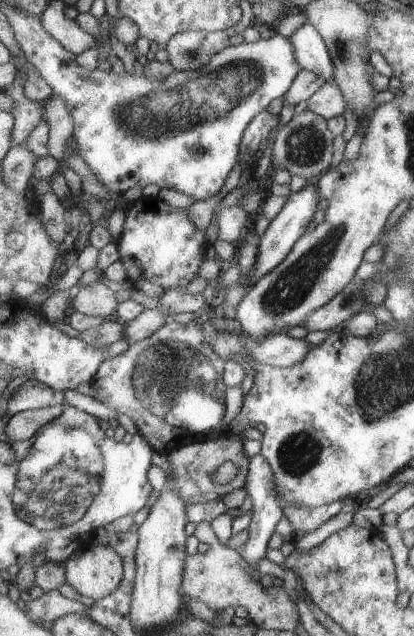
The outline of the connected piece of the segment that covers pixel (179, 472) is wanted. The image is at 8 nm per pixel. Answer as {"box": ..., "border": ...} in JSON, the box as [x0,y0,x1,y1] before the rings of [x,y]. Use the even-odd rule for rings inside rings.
{"box":[168,432,250,505],"border":[[[228,432],[227,437],[213,440],[201,440],[191,443],[181,448],[176,448],[168,454],[168,459],[172,464],[172,472],[176,475],[170,482],[182,496],[187,505],[195,503],[208,503],[212,500],[219,500],[231,490],[243,488],[247,482],[247,473],[250,469],[250,458],[244,451],[244,437]],[[226,462],[233,462],[238,466],[237,476],[226,485],[215,482],[214,474],[216,470]]]}

